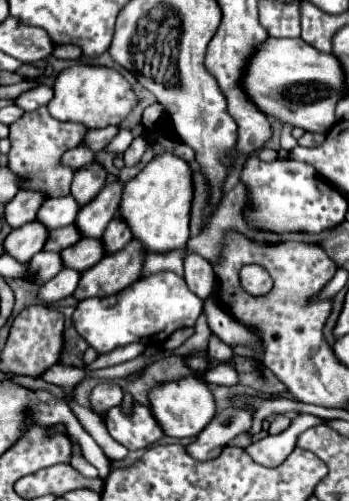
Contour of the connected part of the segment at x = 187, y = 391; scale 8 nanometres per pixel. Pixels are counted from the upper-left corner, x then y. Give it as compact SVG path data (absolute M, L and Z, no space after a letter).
M197 375L181 377L179 381L167 381L149 391L149 409L161 427L163 435L183 439L183 437L197 437L201 429L213 419L215 415L215 401L213 395L203 379Z

